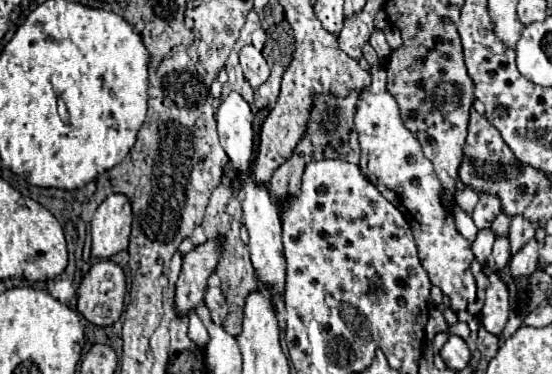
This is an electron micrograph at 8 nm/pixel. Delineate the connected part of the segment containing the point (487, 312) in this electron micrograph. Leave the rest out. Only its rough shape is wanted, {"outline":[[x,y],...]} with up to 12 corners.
{"outline":[[493,273],[483,303],[483,325],[499,335],[509,315],[509,291]]}

